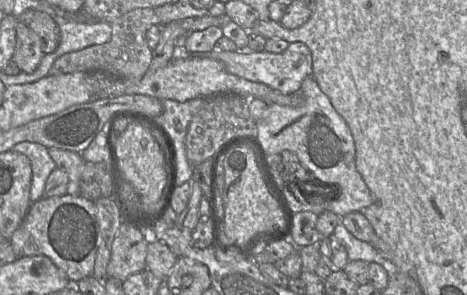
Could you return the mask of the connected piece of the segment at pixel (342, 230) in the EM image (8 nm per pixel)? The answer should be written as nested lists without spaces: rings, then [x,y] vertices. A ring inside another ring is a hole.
[[[342,219],[340,223],[335,227],[335,230],[332,236],[336,240],[336,244],[341,244],[345,247],[348,255],[349,260],[363,260],[367,263],[378,263],[382,265],[388,272],[389,272],[389,279],[390,279],[390,268],[392,268],[392,262],[382,257],[377,250],[371,245],[371,243],[361,241],[353,236],[343,225]]]

